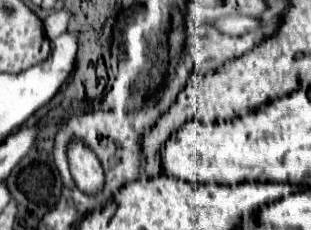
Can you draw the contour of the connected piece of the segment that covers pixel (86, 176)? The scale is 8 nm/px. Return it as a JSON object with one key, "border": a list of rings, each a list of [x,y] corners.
{"border":[[[74,141],[68,149],[68,161],[70,161],[70,173],[76,181],[76,187],[82,193],[96,195],[104,187],[104,171],[98,161],[98,157],[80,141]]]}

